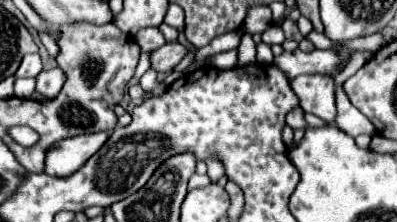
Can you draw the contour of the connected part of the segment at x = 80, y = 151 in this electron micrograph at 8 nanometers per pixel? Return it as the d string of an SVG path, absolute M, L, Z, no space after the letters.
M100 131L72 139L62 139L46 155L46 173L56 177L72 175L108 141L108 137L108 131Z

